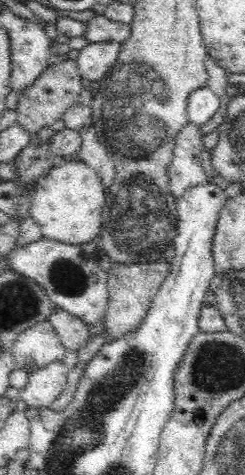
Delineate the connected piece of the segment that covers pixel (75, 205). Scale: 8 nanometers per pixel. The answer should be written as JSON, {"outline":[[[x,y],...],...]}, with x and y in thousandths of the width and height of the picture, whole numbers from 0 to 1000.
{"outline":[[[302,333],[290,341],[249,341],[204,358],[204,366],[180,373],[171,387],[147,398],[127,419],[118,442],[122,457],[163,478],[163,491],[180,503],[237,507],[273,516],[331,516],[351,509],[396,507],[416,486],[416,446],[433,432],[437,404],[416,394],[416,381],[392,368],[384,356],[335,343],[335,337]]]}

